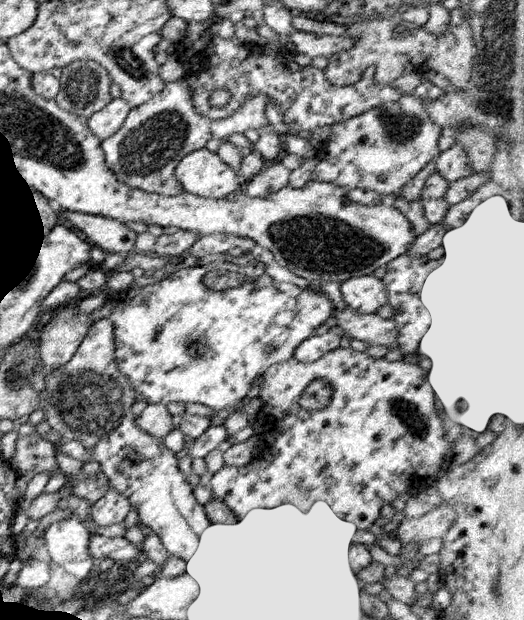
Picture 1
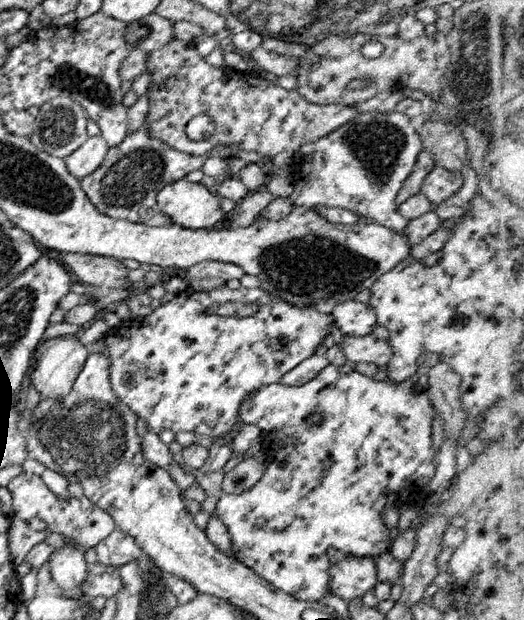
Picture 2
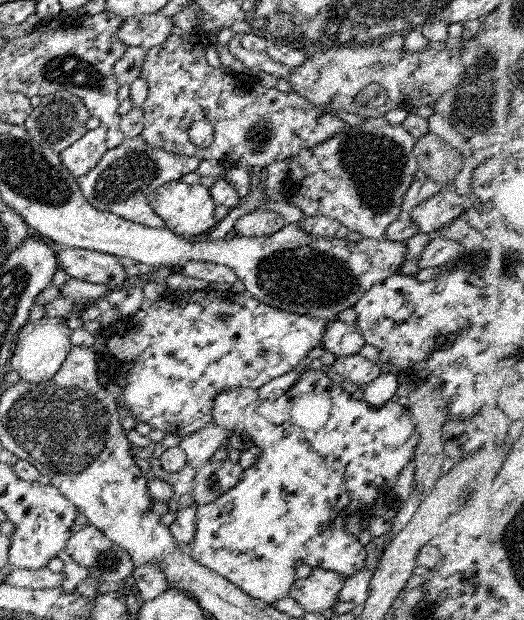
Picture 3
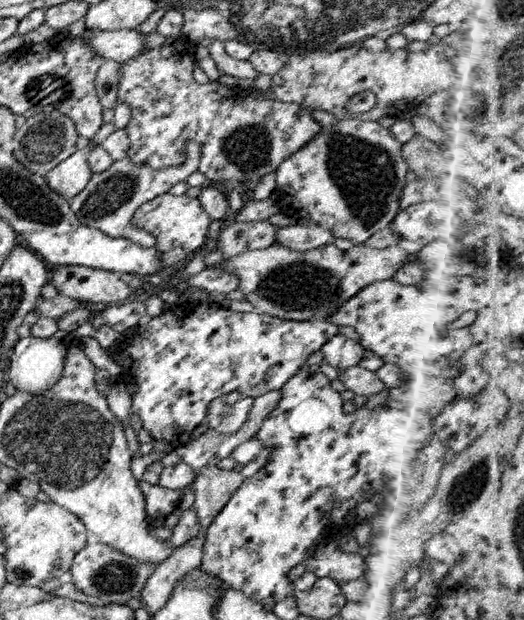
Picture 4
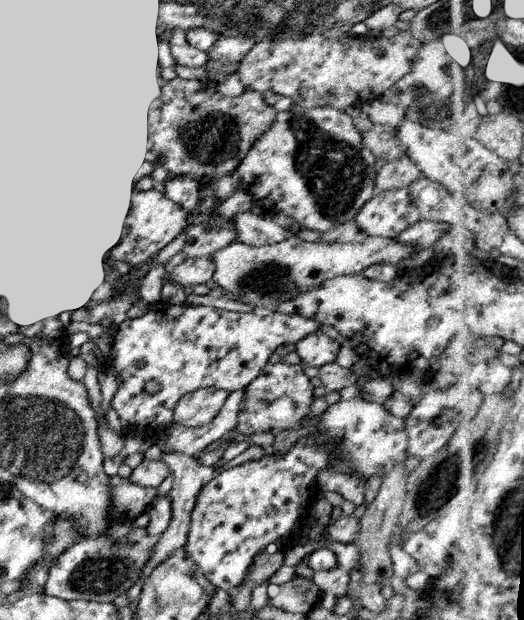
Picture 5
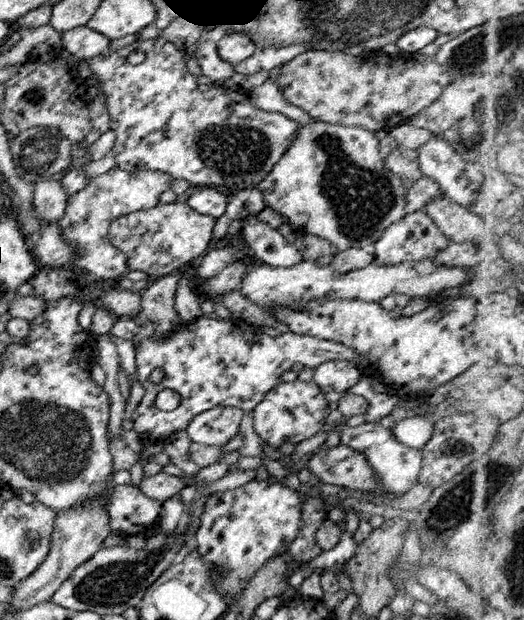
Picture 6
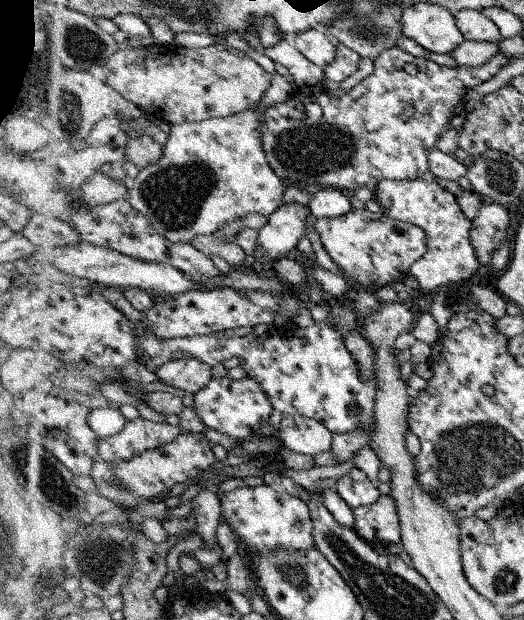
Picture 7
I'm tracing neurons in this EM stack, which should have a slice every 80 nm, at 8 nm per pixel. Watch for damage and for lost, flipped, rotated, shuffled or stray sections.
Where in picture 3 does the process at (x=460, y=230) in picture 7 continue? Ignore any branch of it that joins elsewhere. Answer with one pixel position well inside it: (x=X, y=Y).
(x=119, y=183)

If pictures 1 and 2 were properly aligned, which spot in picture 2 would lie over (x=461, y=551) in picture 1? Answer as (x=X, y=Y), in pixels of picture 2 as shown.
(x=469, y=563)

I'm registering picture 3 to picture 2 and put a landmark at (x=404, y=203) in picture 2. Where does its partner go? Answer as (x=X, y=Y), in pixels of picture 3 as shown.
(x=399, y=221)

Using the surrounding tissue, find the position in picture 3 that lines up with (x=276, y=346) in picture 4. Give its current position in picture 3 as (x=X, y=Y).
(x=278, y=337)

